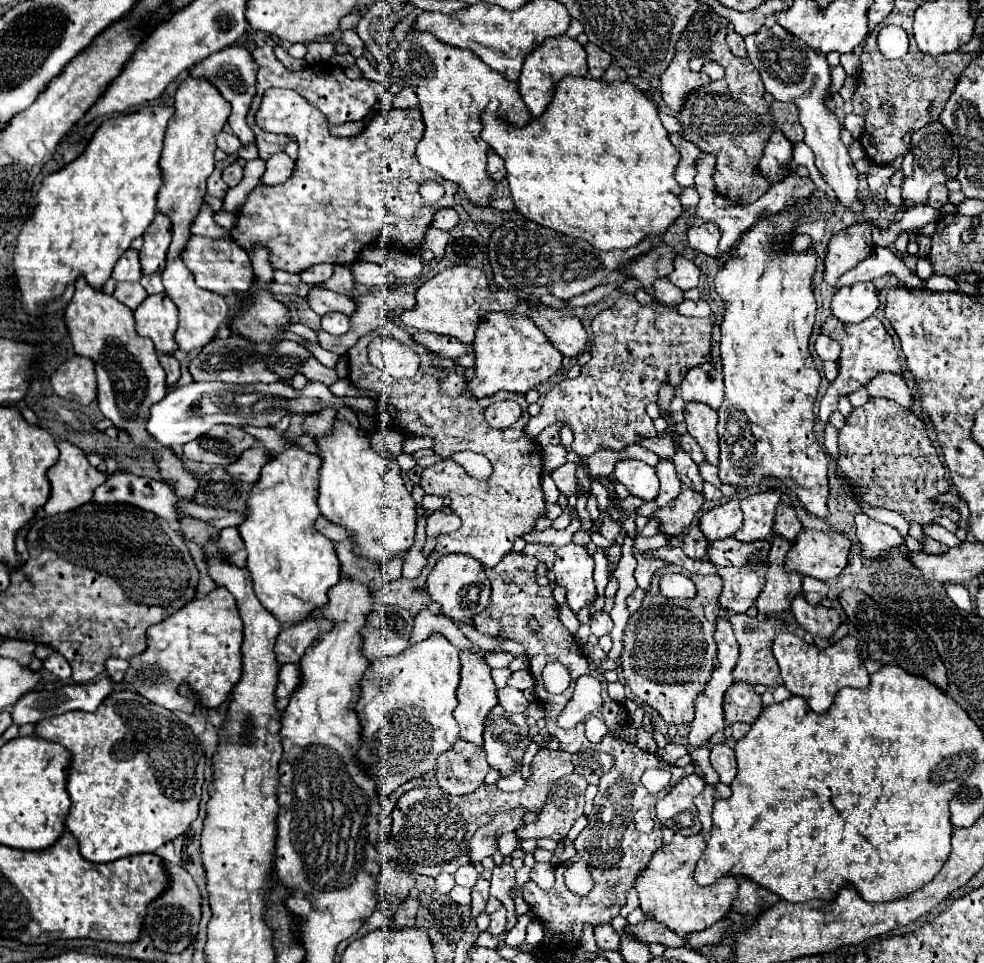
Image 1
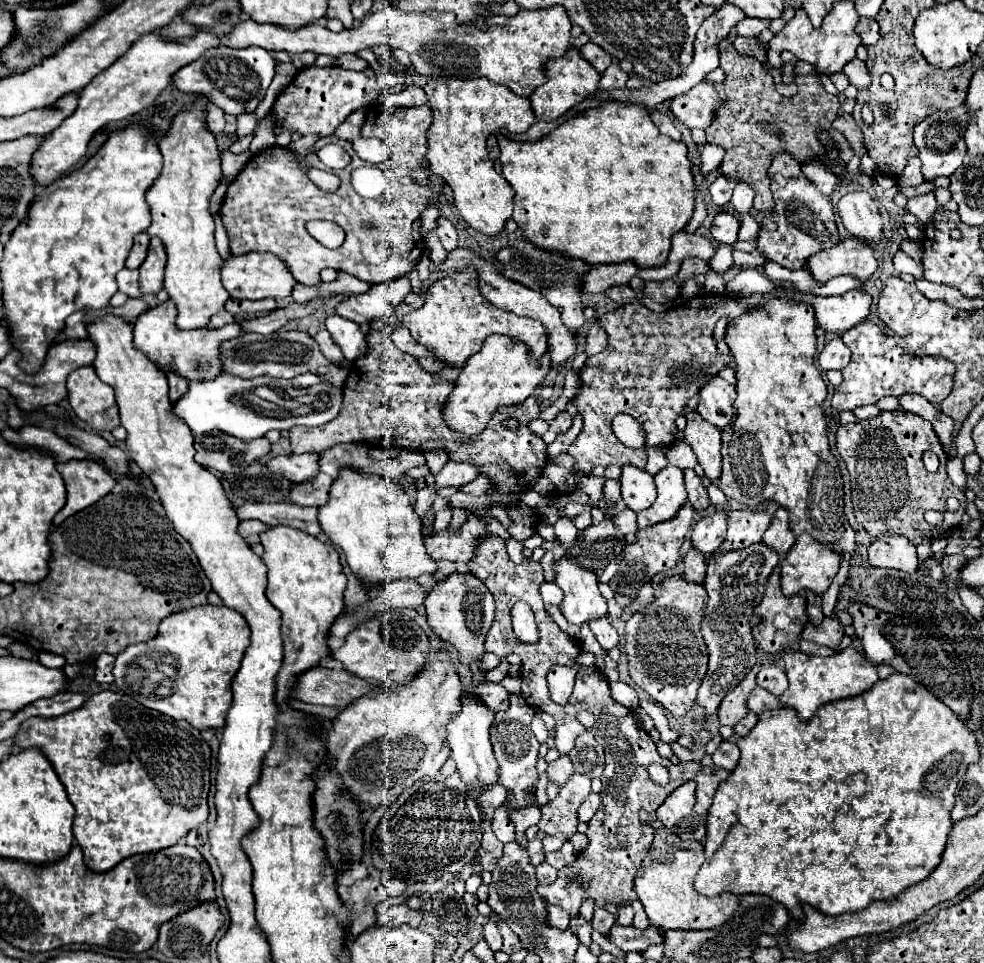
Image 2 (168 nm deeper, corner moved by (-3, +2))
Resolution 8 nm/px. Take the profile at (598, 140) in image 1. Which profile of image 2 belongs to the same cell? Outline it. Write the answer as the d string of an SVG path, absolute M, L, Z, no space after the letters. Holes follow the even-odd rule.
M606 100L604 104L596 108L588 108L588 112L580 112L580 116L572 116L572 120L566 120L564 124L556 126L548 136L536 140L536 142L518 142L504 136L500 130L496 134L498 146L500 146L500 162L502 162L502 176L508 180L508 184L514 188L514 214L512 218L522 228L524 238L534 242L540 248L556 250L562 254L568 254L572 258L582 258L590 264L608 264L608 262L624 262L632 260L638 266L660 266L668 258L670 252L670 238L672 234L680 232L694 212L694 180L690 172L690 160L686 156L686 144L674 142L672 138L660 134L656 124L652 124L650 112L642 108L642 104L616 104L616 100Z

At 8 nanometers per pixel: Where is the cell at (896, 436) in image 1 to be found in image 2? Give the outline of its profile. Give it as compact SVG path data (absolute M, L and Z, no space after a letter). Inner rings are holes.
M902 408L894 412L880 412L880 416L874 420L860 420L856 424L840 426L836 432L836 450L840 452L850 472L854 516L870 532L872 538L888 532L902 534L912 544L920 544L924 536L934 536L938 530L938 526L930 526L924 520L924 514L928 510L946 512L946 500L950 496L960 500L960 510L954 514L944 514L944 530L960 524L966 512L966 496L950 482L944 468L948 456L928 420L922 420L916 414L908 414ZM924 450L938 454L940 468L936 474L924 468Z

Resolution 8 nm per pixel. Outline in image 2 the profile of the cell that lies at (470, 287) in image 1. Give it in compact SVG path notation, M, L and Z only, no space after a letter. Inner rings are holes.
M466 272L436 280L426 290L424 304L402 318L402 326L408 328L420 344L432 348L436 352L436 358L444 360L448 366L464 366L464 362L482 348L482 342L490 334L506 334L524 340L530 346L534 358L542 356L548 350L546 330L538 320L520 318L512 312L496 308L482 296L478 280Z

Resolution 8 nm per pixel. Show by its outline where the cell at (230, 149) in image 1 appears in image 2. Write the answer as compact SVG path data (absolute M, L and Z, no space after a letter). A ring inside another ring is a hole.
M214 104L208 108L208 128L214 134L224 134L224 112L220 112L220 108L216 108Z

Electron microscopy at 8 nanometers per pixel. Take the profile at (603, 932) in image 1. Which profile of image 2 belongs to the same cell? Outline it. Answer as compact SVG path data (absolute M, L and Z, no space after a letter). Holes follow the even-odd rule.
M596 908L594 910L594 918L592 918L592 928L598 930L602 936L608 936L612 924L616 922L616 918L612 914L608 914L604 908Z

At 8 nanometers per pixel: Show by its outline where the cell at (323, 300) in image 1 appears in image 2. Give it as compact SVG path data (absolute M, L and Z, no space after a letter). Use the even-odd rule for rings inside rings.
M406 276L392 282L373 284L364 294L352 294L344 298L336 306L336 314L356 324L370 324L376 318L392 316L394 308L406 298L410 290L412 288Z

